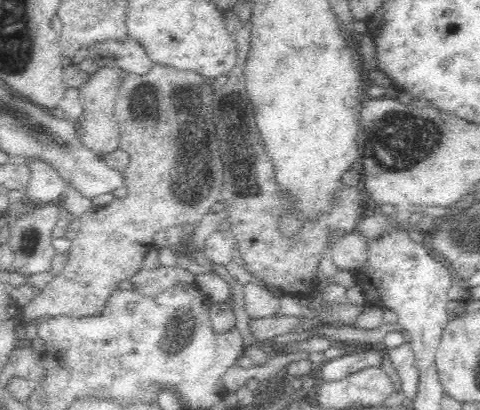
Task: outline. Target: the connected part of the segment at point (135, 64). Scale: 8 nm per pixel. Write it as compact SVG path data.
M130 34L123 39L95 41L87 47L87 51L87 57L95 61L99 69L109 68L143 75L153 67L152 59L147 57L137 38Z

